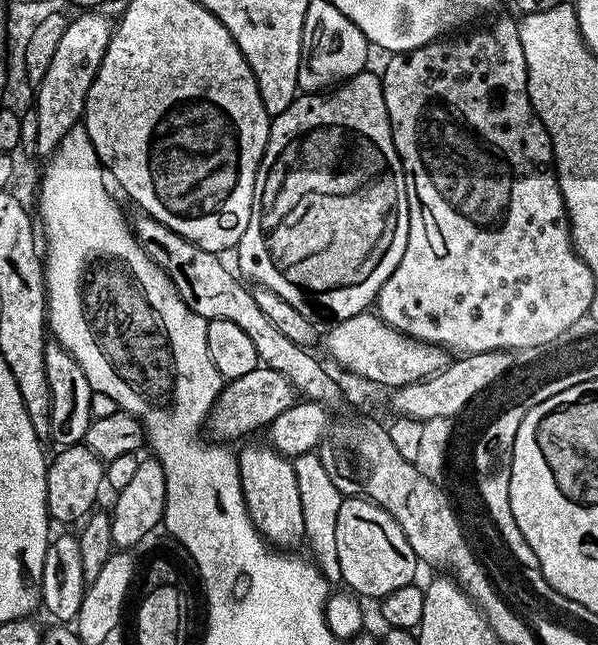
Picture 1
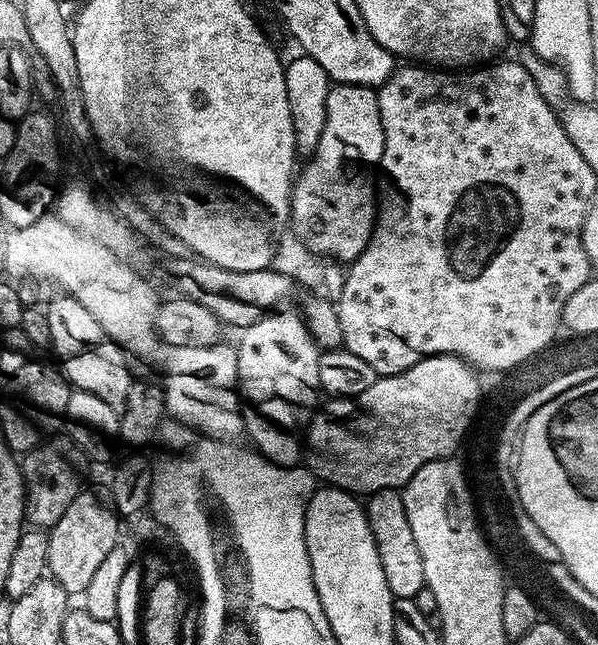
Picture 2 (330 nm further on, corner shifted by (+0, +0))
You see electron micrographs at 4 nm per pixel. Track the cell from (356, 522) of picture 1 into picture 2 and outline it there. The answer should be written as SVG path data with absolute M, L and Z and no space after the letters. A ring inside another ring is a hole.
M390 488L373 492L367 497L366 511L374 542L378 546L378 558L382 558L382 570L386 570L386 586L390 586L395 599L415 598L418 590L426 587L424 563L422 554L418 554L418 542L414 542L414 530L410 530L410 518L406 518L403 495Z

